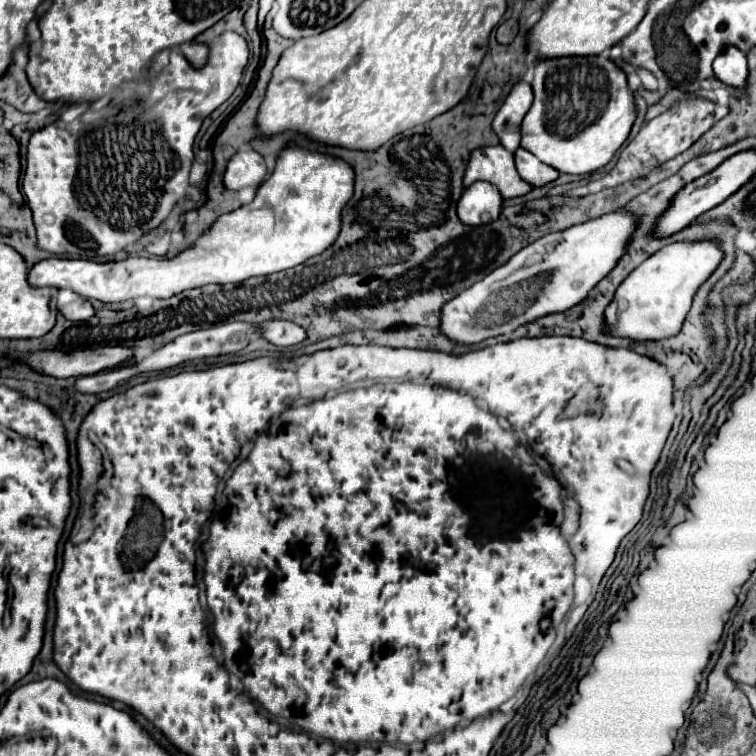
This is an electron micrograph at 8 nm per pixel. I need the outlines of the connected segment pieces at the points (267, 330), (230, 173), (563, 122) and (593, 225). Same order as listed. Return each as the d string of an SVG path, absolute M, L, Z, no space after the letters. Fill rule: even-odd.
M271 320L263 326L263 338L267 338L271 344L281 346L281 348L289 348L295 344L301 344L307 334L301 326L293 324L293 322L283 322L283 320Z
M243 148L227 164L223 182L227 190L241 190L245 186L261 184L265 176L267 176L267 166L265 166L263 156L257 154L255 150Z
M603 56L553 58L535 66L533 106L521 128L521 146L561 174L591 174L603 168L627 140L635 120L633 94L615 62Z
M617 210L531 242L511 256L509 262L443 304L439 332L459 344L479 344L487 338L509 334L527 322L535 322L535 318L579 304L613 270L635 228L637 216Z

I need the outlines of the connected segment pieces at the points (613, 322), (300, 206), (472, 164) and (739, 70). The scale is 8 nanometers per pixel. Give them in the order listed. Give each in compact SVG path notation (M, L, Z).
M677 242L655 252L617 288L611 306L603 314L607 334L641 342L675 336L691 308L695 290L711 276L721 256L715 242Z
M289 146L281 152L273 174L259 186L257 196L251 204L241 206L235 212L221 214L187 250L175 258L143 258L129 256L119 262L93 262L93 260L71 260L71 258L47 258L37 262L29 272L29 284L33 286L55 286L71 288L83 298L95 298L101 302L133 300L137 296L171 298L183 290L199 288L205 284L229 284L243 282L253 276L267 276L281 270L295 268L305 260L327 250L341 230L341 210L353 194L353 168L343 160L327 154L315 154L299 146Z
M501 144L477 148L471 154L471 160L467 164L467 172L463 178L463 186L471 186L477 180L493 182L493 186L497 188L503 200L525 196L531 190L531 186L519 178L515 170L513 154L505 150Z
M729 46L723 54L719 54L713 62L713 70L715 70L715 78L721 80L723 84L743 90L749 70L747 70L747 58L741 50Z

